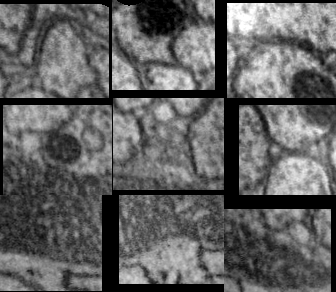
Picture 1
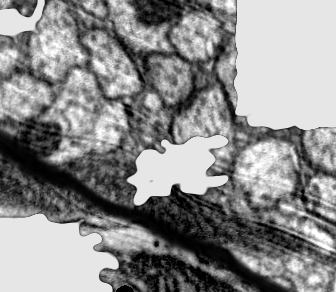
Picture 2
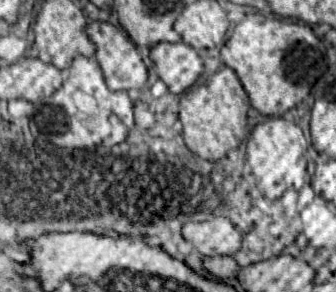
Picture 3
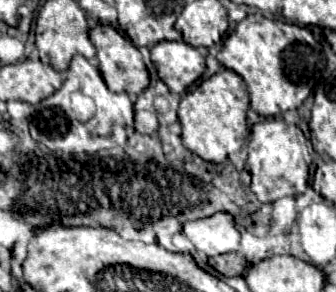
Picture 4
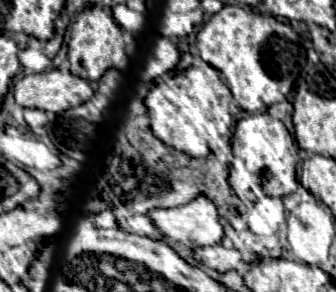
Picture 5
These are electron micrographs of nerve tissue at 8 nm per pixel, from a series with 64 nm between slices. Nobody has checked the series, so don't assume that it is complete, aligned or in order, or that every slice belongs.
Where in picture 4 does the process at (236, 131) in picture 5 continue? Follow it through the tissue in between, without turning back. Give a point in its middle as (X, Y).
(279, 158)

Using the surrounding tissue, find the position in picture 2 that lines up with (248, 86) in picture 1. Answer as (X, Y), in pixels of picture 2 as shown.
(230, 69)

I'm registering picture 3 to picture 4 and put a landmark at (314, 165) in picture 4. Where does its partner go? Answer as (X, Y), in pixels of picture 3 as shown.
(314, 165)

